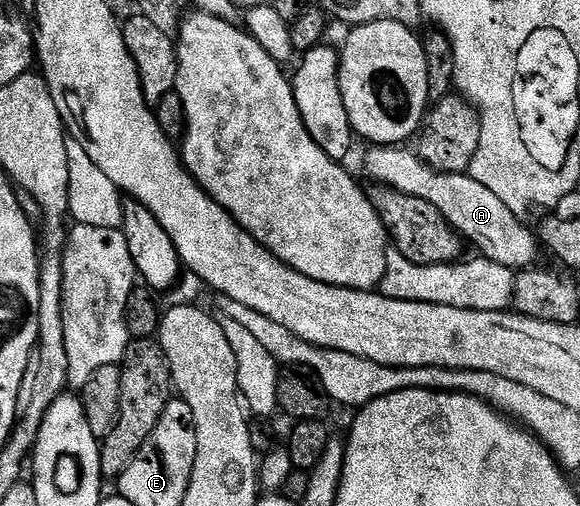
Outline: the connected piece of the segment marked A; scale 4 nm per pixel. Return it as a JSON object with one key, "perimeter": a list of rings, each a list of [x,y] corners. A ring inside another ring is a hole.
{"perimeter":[[[371,145],[369,149],[365,151],[366,159],[364,160],[364,170],[365,170],[365,177],[370,177],[369,180],[371,183],[377,184],[379,186],[390,186],[393,188],[393,190],[399,190],[400,192],[404,192],[408,196],[416,196],[420,200],[428,200],[432,203],[433,206],[435,206],[438,211],[441,212],[441,214],[444,216],[444,220],[448,223],[449,226],[453,227],[454,231],[457,232],[457,234],[462,235],[463,239],[467,243],[470,242],[472,245],[475,246],[477,253],[481,255],[481,257],[487,258],[488,261],[494,261],[496,264],[504,265],[508,269],[512,270],[513,272],[521,272],[527,268],[533,267],[535,265],[534,262],[538,258],[538,250],[540,254],[540,242],[537,237],[533,233],[530,234],[528,231],[526,231],[526,226],[521,217],[519,215],[514,214],[511,212],[509,208],[504,204],[502,200],[497,199],[496,195],[490,191],[488,188],[484,188],[484,184],[480,184],[480,180],[476,180],[475,178],[470,177],[469,173],[463,172],[460,174],[444,174],[437,171],[432,171],[429,166],[426,165],[425,162],[422,161],[421,158],[418,157],[417,153],[413,149],[410,150],[402,150],[406,148],[399,148],[398,146],[376,146]]]}

